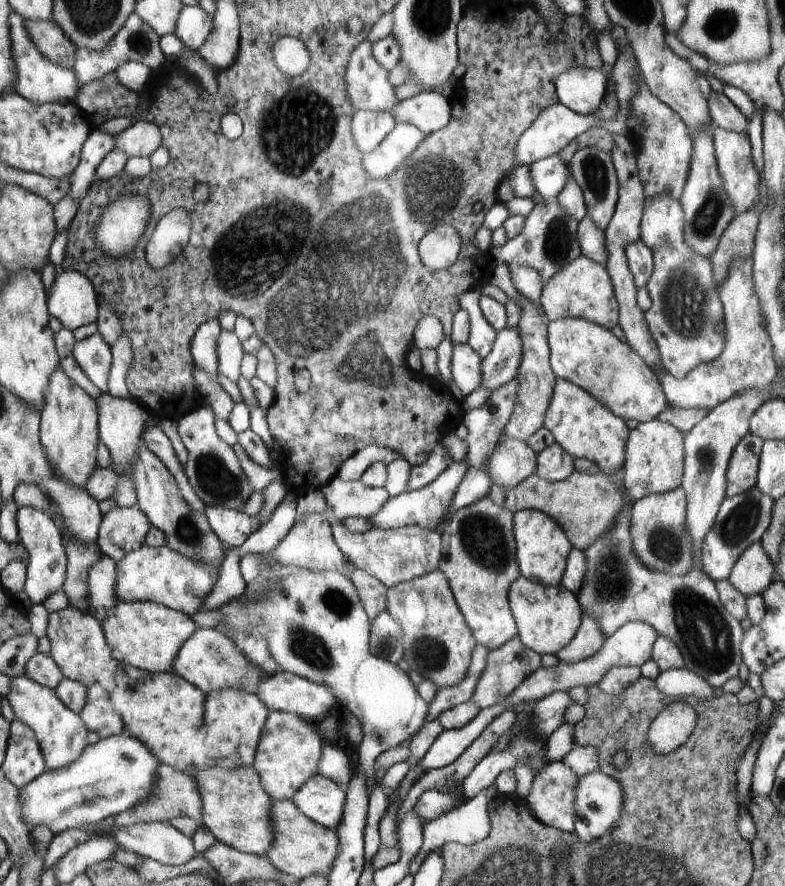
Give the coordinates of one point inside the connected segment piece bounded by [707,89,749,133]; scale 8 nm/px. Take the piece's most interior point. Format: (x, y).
(724, 114)

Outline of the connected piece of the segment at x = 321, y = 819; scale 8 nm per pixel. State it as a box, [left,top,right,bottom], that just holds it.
[292,774,346,830]

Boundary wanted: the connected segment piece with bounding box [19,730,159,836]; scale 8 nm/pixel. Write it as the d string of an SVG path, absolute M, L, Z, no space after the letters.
M126 730L120 733L119 735L114 735L111 737L101 738L96 744L88 745L85 747L84 752L80 755L80 758L77 758L76 761L71 762L67 767L58 770L44 771L44 774L41 774L36 780L33 780L31 783L28 783L24 788L19 789L19 797L21 800L21 809L25 818L25 821L28 821L28 824L34 828L38 824L50 828L54 836L57 834L68 830L68 828L82 828L90 824L96 824L101 822L108 817L116 817L121 812L131 809L136 803L140 801L147 801L148 797L151 797L152 793L155 793L155 776L156 771L159 768L158 759L152 754L151 750L148 750L147 746L144 746L136 738L132 738L127 734Z

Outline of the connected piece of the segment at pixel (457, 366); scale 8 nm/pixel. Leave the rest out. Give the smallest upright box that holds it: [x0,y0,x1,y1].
[451,343,483,397]

